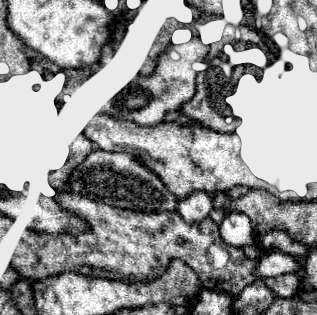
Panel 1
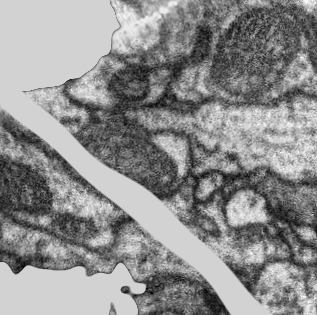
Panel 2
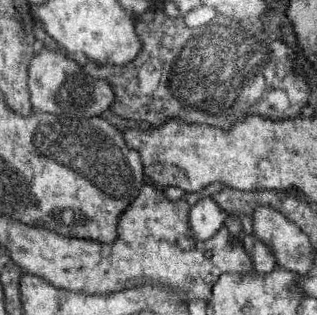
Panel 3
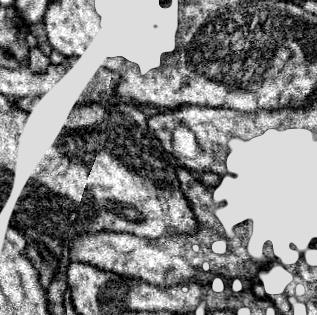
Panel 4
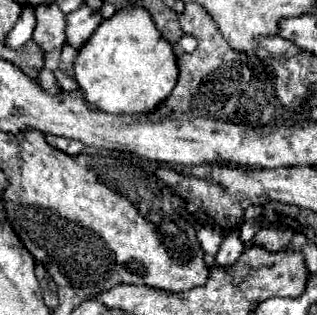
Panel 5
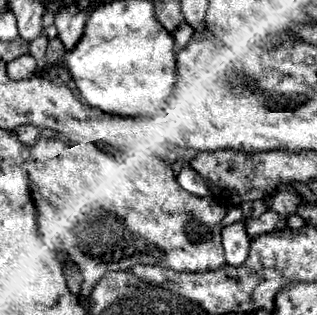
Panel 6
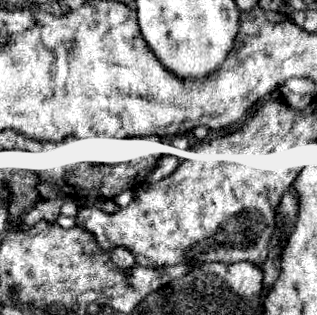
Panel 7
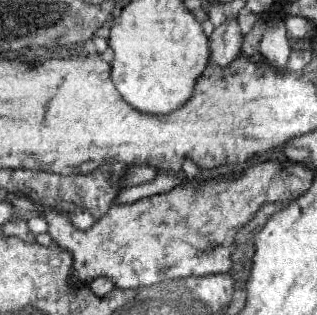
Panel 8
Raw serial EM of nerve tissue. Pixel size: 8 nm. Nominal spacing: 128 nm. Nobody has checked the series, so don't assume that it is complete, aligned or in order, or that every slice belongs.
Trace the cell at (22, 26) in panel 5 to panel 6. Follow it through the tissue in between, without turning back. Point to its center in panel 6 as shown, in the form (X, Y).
(6, 28)

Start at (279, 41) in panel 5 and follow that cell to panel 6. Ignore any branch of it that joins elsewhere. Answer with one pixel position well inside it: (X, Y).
(312, 34)

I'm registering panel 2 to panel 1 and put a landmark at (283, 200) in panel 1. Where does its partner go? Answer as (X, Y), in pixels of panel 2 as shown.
(303, 184)

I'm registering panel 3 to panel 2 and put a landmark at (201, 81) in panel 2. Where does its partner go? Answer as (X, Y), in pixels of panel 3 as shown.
(158, 93)

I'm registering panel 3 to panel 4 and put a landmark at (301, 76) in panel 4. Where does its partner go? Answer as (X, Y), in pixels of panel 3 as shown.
(281, 110)

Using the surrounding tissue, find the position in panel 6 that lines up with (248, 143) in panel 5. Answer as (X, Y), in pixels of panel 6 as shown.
(261, 121)

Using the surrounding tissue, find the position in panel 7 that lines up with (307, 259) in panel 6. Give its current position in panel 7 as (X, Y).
(47, 253)

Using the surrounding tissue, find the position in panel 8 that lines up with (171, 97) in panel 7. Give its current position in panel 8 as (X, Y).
(151, 125)

